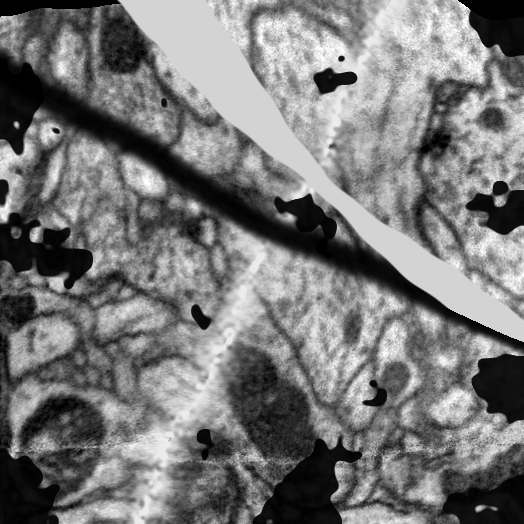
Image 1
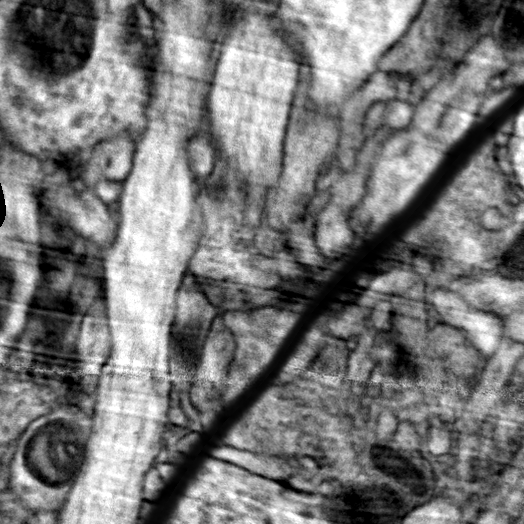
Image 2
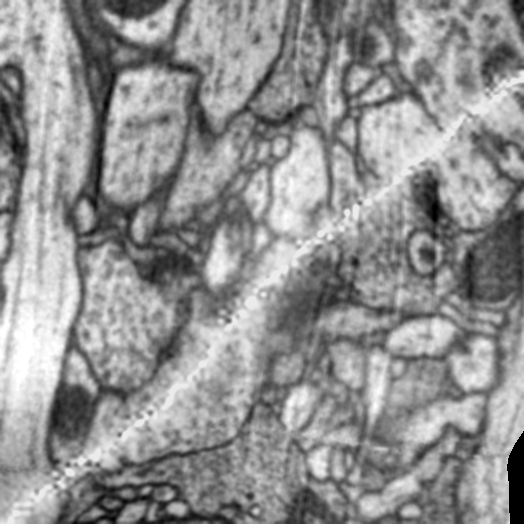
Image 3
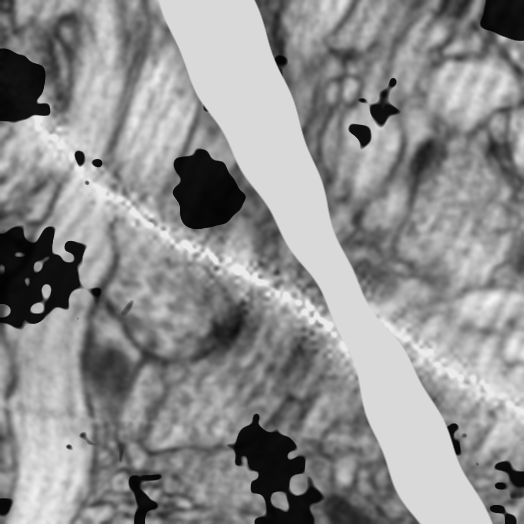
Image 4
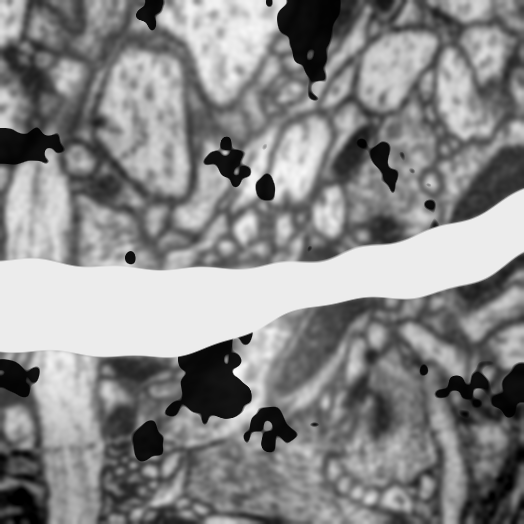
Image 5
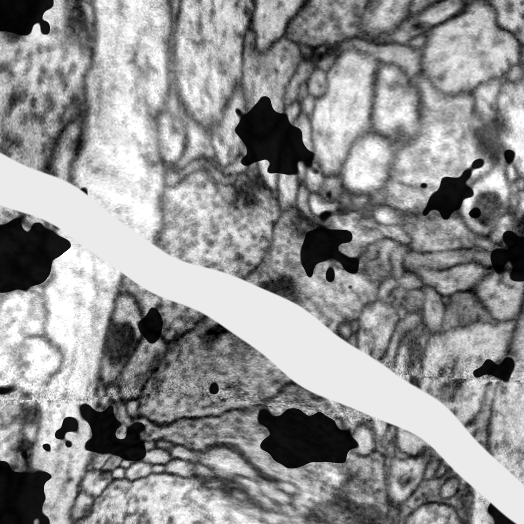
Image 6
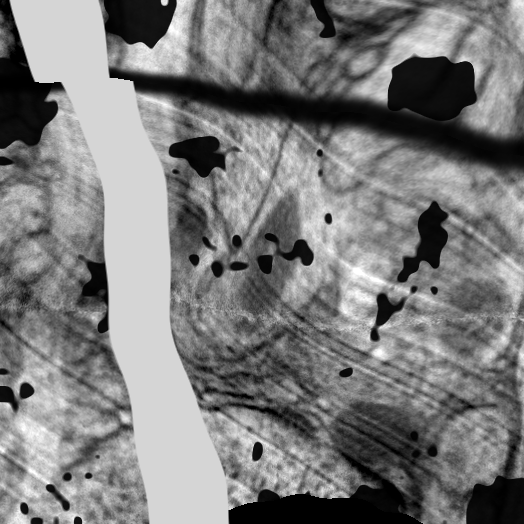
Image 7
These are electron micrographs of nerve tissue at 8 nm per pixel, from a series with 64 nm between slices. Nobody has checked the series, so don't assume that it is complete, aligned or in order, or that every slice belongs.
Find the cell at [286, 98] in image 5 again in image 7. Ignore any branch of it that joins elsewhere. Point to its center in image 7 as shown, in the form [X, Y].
[361, 66]

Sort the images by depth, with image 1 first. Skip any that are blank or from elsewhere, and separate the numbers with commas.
1, 7, 6, 3, 4, 2, 5

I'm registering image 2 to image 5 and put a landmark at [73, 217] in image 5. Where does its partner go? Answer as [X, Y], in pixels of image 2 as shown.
[190, 220]

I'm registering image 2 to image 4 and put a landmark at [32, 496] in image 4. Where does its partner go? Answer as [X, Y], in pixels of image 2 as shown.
[106, 442]

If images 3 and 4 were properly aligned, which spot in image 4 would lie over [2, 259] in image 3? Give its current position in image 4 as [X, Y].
[39, 222]

